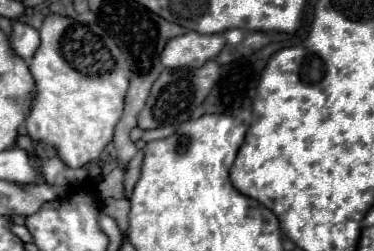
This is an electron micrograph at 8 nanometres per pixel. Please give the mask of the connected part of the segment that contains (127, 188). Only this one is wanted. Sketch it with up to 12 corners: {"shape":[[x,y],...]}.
{"shape":[[143,151],[127,163],[123,191],[131,197],[135,183],[141,175]]}

